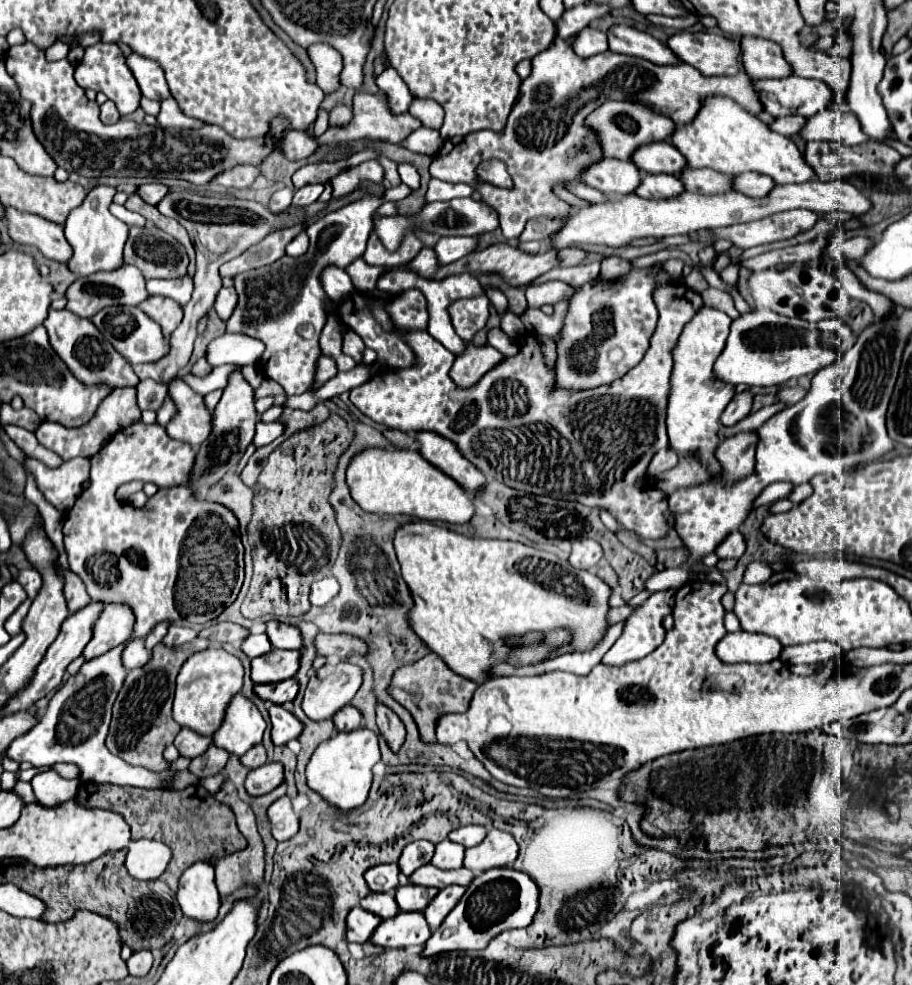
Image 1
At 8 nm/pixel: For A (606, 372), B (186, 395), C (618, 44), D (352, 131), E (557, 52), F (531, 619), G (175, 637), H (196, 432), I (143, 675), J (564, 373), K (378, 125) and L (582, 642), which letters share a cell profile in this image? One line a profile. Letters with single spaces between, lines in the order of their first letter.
A J
B H
C
D K
E
F L
G
I

